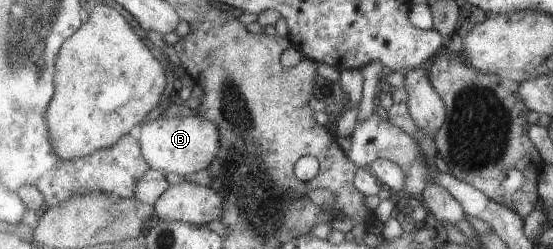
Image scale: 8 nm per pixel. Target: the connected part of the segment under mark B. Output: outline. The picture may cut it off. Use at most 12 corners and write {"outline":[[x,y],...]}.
{"outline":[[202,115],[141,125],[155,170],[180,177],[208,169],[219,125]]}

